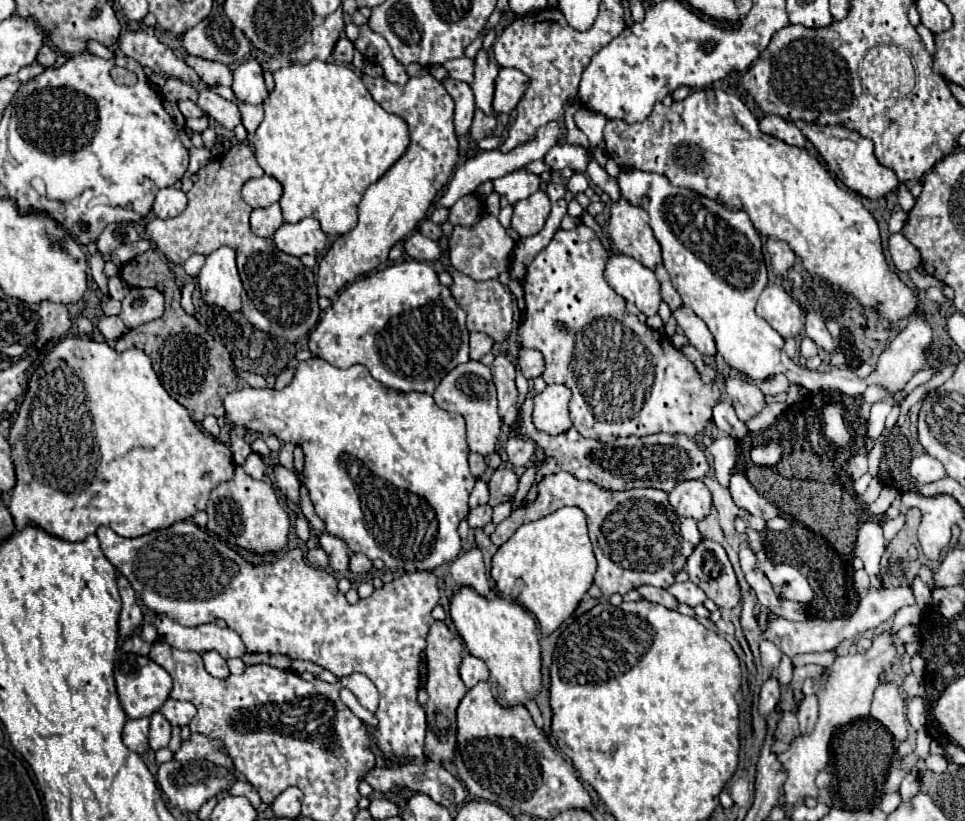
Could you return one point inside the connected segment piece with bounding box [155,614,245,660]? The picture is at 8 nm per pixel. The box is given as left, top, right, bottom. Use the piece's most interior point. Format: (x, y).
(206, 637)

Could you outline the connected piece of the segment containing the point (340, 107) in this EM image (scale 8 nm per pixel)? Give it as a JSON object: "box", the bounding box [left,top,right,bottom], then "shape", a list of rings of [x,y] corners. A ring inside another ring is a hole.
{"box":[253,60,409,234],"shape":[[[311,60],[309,64],[293,64],[293,66],[287,66],[287,68],[279,68],[275,74],[275,88],[269,92],[269,98],[263,102],[263,108],[265,108],[265,118],[263,122],[259,124],[255,136],[253,136],[253,146],[255,146],[255,156],[257,156],[257,162],[259,166],[263,168],[265,174],[277,178],[283,186],[283,196],[279,200],[281,204],[281,210],[283,210],[283,220],[285,222],[299,222],[307,216],[313,216],[319,220],[321,224],[321,230],[325,234],[345,234],[349,230],[353,230],[357,226],[357,206],[361,202],[361,196],[363,192],[375,184],[401,156],[403,152],[407,150],[409,146],[409,130],[407,130],[407,124],[403,118],[399,118],[397,114],[389,114],[385,112],[371,96],[369,96],[369,90],[365,88],[365,84],[361,82],[361,78],[351,70],[351,68],[345,68],[341,64],[327,64],[327,62],[321,62],[321,60]]]}

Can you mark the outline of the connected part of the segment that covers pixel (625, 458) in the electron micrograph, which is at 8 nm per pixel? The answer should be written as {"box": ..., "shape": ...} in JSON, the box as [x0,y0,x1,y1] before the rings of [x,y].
{"box":[517,394,709,492],"shape":[[[527,394],[525,402],[521,404],[521,424],[517,430],[523,438],[531,438],[537,446],[543,448],[547,456],[547,464],[539,470],[537,482],[545,472],[559,472],[565,470],[579,480],[597,480],[603,488],[609,490],[625,490],[625,488],[661,488],[671,492],[677,482],[683,480],[703,480],[709,472],[709,462],[705,458],[703,448],[697,444],[693,436],[685,434],[653,434],[653,436],[629,436],[617,438],[611,442],[599,442],[583,438],[577,428],[569,428],[561,436],[549,436],[545,432],[537,432],[531,420],[533,410],[533,396]]]}

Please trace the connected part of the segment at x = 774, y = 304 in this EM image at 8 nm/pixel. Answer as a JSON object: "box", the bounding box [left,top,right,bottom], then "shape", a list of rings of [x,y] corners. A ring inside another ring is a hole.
{"box":[755,282,805,338],"shape":[[[775,282],[767,284],[767,288],[761,292],[755,312],[783,338],[795,338],[805,324],[805,312],[797,306],[789,292],[785,292],[785,288]]]}

